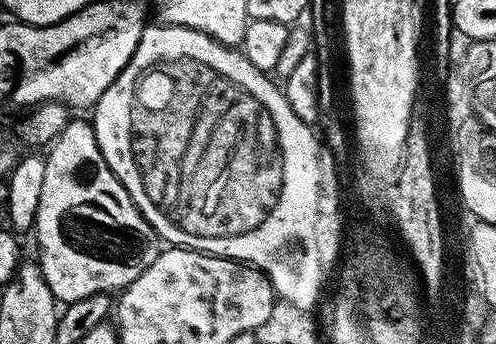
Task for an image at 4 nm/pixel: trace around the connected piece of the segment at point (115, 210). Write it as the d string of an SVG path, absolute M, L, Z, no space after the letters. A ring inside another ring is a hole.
M71 119L51 142L45 153L45 179L42 180L40 203L37 205L33 226L35 241L39 244L37 264L53 291L56 302L80 301L89 295L114 294L127 288L161 251L161 238L143 218L141 211L129 199L129 191L121 187L117 175L109 171L101 147L97 147L97 135L90 120Z

